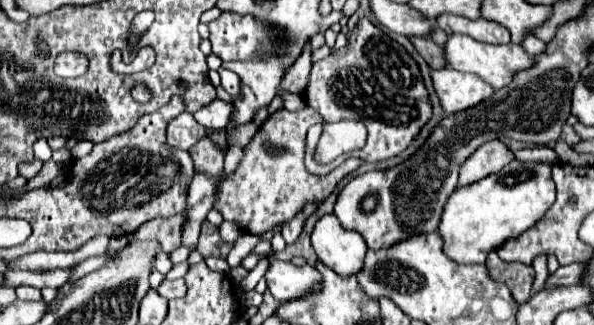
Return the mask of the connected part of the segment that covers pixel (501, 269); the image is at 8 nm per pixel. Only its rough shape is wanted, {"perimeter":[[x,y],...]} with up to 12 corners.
{"perimeter":[[495,252],[485,266],[493,280],[509,286],[517,304],[531,296],[535,270],[503,262]]}

